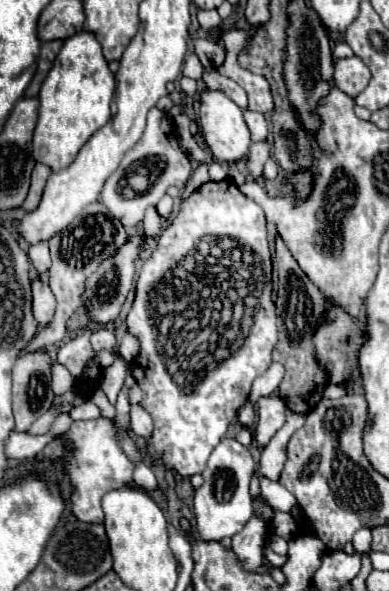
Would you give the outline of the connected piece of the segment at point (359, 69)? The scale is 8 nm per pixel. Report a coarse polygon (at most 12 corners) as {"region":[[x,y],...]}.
{"region":[[358,57],[338,59],[332,81],[354,99],[366,89],[370,69]]}

